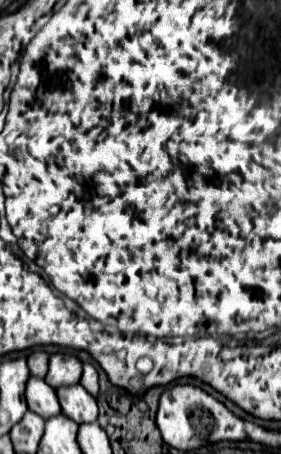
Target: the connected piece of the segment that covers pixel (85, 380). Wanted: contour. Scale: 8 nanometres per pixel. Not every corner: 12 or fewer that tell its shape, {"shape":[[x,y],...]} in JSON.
{"shape":[[83,366],[81,386],[93,398],[99,394],[97,370]]}

